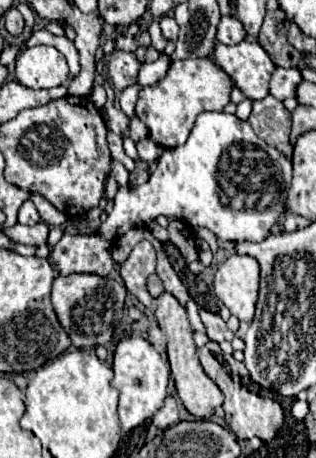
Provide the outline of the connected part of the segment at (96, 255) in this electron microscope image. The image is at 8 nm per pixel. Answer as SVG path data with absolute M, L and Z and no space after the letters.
M64 234L62 240L52 248L50 260L60 270L62 276L72 272L90 272L98 276L108 276L114 260L110 256L110 242L102 234L70 236Z

